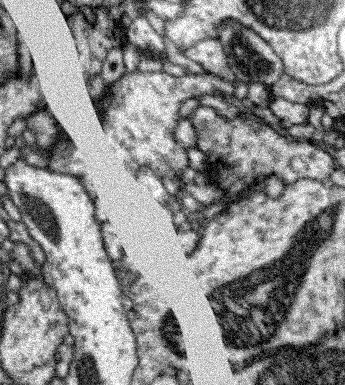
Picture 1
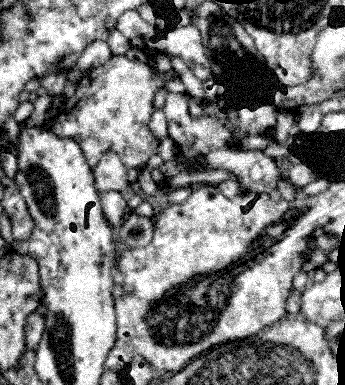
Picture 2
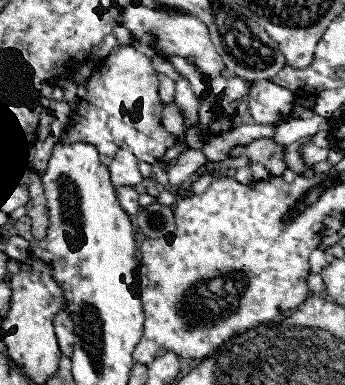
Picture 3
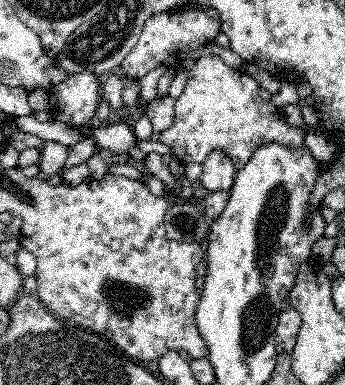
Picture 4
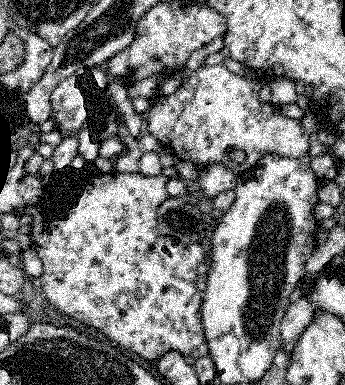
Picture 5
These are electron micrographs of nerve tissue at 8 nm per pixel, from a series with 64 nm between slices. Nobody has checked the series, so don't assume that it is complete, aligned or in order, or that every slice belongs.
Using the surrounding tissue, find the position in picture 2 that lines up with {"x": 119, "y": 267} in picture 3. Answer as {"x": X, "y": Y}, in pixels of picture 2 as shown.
{"x": 97, "y": 276}

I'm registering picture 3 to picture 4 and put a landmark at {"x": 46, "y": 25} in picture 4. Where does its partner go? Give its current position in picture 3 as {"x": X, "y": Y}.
{"x": 302, "y": 34}

